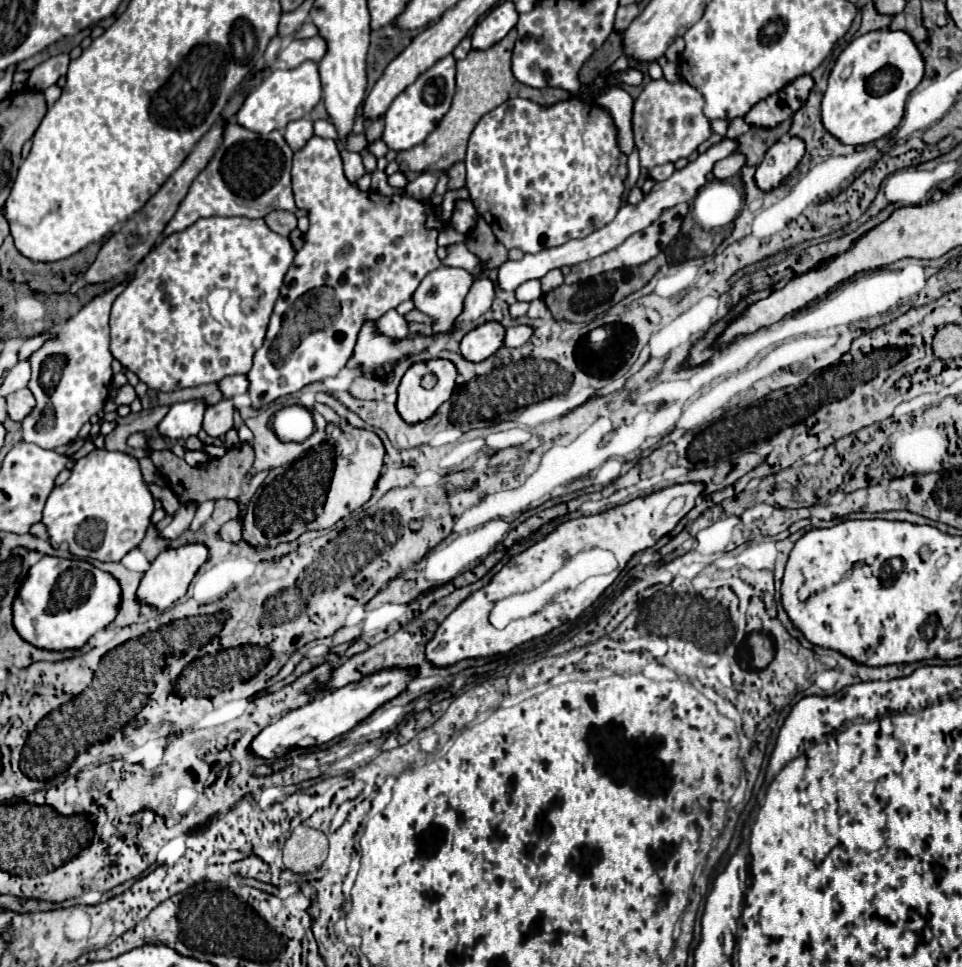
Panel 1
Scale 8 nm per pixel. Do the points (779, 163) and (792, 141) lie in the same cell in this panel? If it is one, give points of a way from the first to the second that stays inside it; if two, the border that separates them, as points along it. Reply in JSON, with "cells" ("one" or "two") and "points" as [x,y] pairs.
{"cells":"one","points":[[789,145]]}

